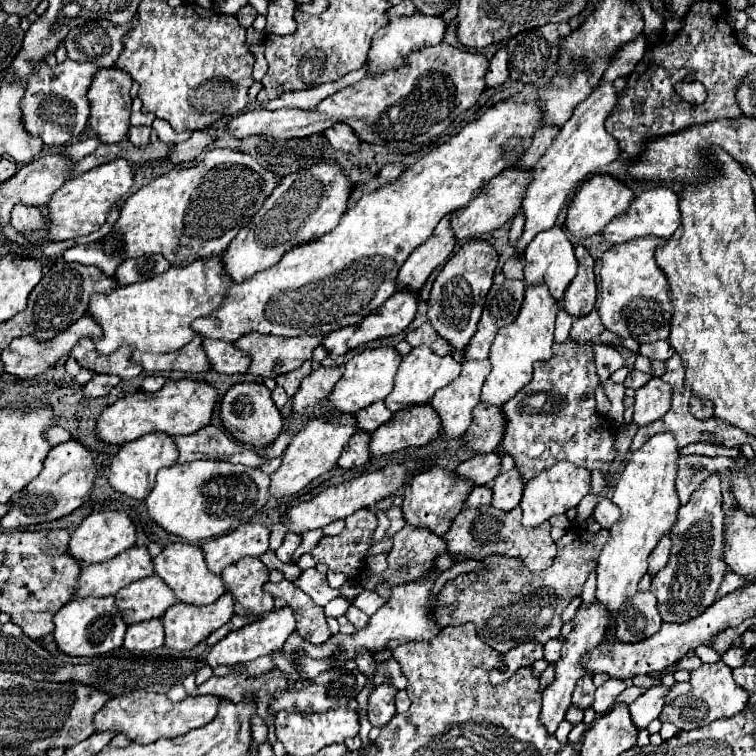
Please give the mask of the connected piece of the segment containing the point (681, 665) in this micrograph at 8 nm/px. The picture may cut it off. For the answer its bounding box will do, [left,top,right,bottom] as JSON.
[665,656,701,674]

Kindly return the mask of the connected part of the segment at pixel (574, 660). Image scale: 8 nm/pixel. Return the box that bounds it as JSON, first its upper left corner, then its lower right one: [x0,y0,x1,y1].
[539,600,611,734]

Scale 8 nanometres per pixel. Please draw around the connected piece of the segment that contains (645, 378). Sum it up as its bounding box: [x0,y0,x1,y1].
[623,370,649,390]

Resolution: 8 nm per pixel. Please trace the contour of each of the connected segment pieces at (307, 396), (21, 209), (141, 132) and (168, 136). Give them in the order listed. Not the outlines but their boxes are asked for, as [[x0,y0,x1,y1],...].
[[293,366,343,414],[11,206,45,234],[129,126,151,146],[153,120,191,144]]

